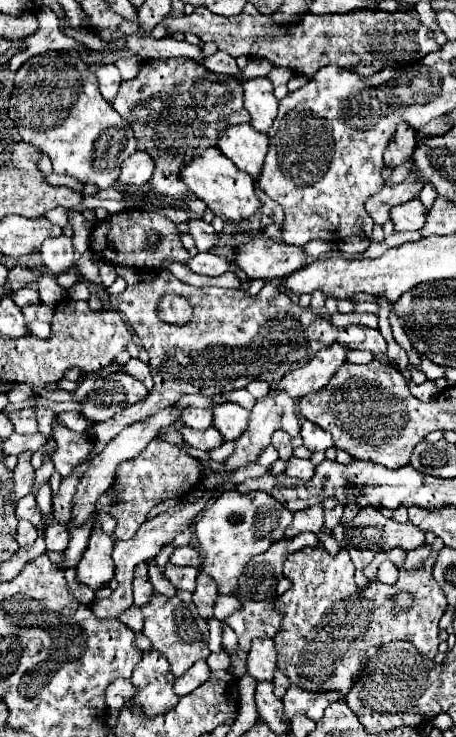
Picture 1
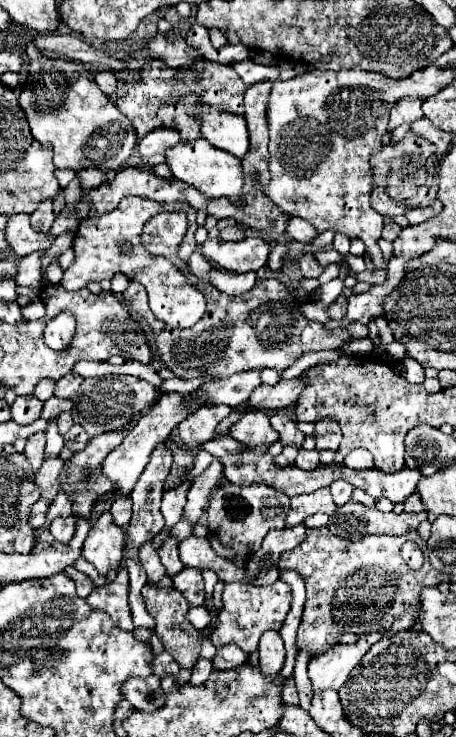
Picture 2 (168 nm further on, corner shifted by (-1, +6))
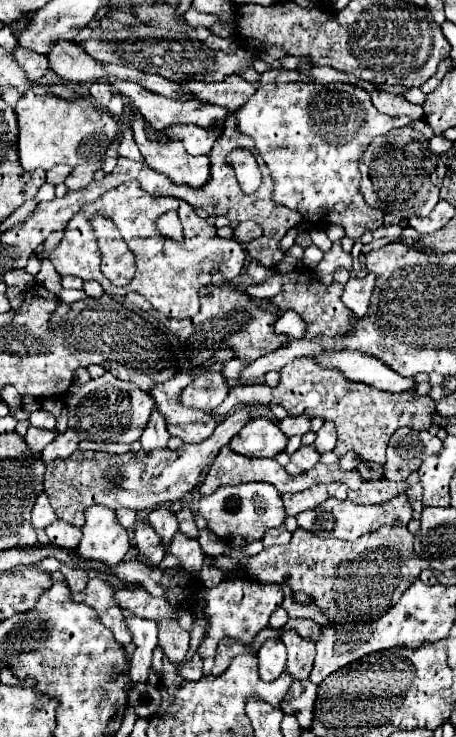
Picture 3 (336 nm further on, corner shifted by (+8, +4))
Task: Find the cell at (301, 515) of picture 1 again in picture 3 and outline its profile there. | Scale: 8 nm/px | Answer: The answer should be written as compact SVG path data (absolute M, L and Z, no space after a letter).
M314 486L310 490L304 490L304 492L298 492L298 494L284 494L282 496L288 516L298 516L304 510L314 510L326 498L328 498L328 492L326 492L324 486Z

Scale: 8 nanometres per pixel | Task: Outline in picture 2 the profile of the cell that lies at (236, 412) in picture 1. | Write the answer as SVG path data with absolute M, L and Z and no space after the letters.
M259 410L243 414L243 418L233 426L231 436L245 446L259 446L259 444L271 446L273 442L279 442L279 432L271 428L269 416Z

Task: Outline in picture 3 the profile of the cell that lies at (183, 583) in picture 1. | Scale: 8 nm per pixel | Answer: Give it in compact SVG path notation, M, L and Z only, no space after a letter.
M170 504L160 506L160 508L152 510L150 516L148 516L152 528L154 528L154 530L158 532L158 536L162 538L162 544L164 544L166 550L170 548L172 536L178 532L178 520L176 520L176 516L174 516L168 508L170 508Z

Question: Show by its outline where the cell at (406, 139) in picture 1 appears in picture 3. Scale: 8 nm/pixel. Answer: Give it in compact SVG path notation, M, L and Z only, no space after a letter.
M372 92L372 104L378 108L378 112L388 116L410 116L412 120L420 120L424 116L422 106L410 104L402 96L388 92Z

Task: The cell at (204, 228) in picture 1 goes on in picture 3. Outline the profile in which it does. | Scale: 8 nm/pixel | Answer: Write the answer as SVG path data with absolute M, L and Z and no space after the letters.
M242 222L234 228L232 238L238 238L240 242L248 242L250 238L258 238L260 234L262 234L262 228L256 222Z

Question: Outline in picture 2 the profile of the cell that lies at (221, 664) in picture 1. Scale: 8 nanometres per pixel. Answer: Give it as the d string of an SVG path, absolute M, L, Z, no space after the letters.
M227 644L223 648L217 650L217 656L213 660L213 668L215 670L227 670L227 668L237 668L241 664L245 664L249 660L249 654L243 652L239 646L235 644Z

